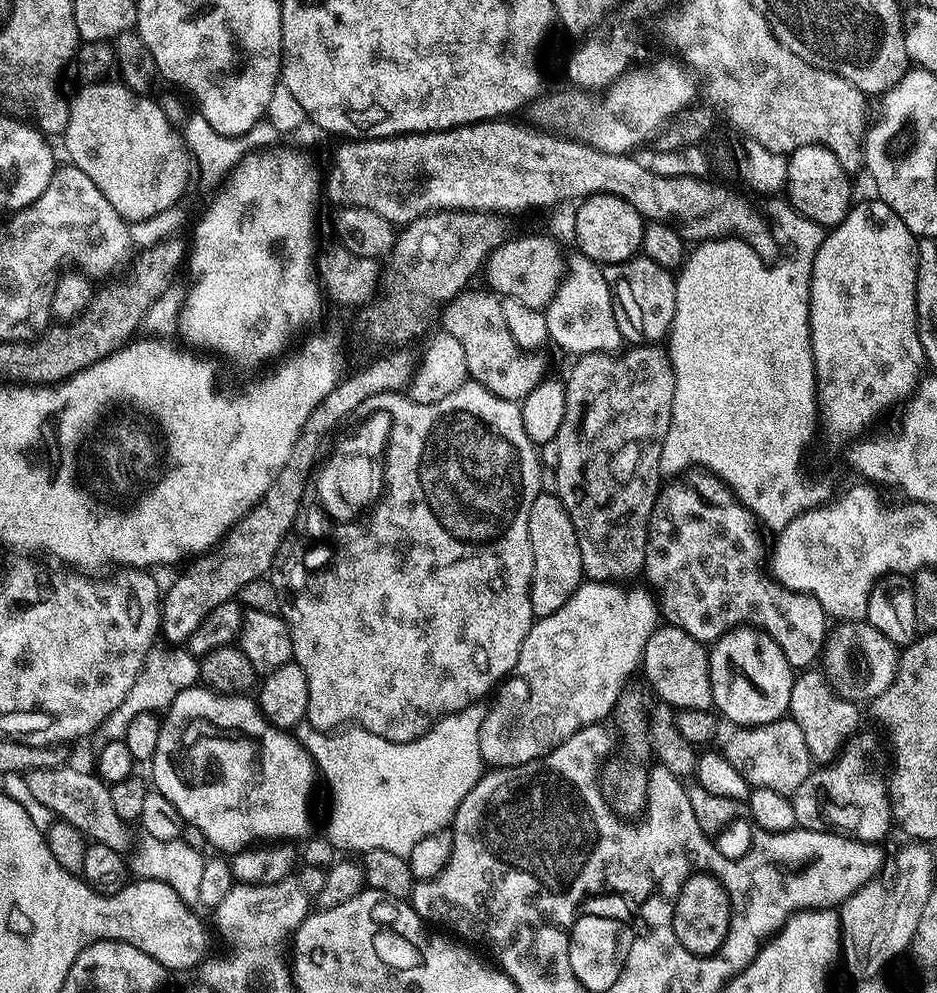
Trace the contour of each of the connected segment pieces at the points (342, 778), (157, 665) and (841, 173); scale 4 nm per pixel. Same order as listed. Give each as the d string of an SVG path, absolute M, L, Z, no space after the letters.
M480 702L466 706L461 712L437 720L423 736L405 744L382 738L369 728L344 726L339 730L321 730L307 722L301 723L294 735L316 765L317 773L328 783L328 792L332 795L332 813L328 816L326 835L333 846L337 850L349 848L359 854L390 850L390 854L406 858L426 834L445 831L456 816L458 806L462 806L462 798L474 790L486 771L480 749L485 711L485 705Z
M159 650L149 652L144 669L138 674L134 686L130 686L126 698L122 698L118 710L114 710L114 714L110 714L104 719L102 733L104 732L105 741L123 740L126 726L130 726L131 720L138 718L138 714L163 713L172 705L174 698L178 698L178 694L182 694L182 690L197 687L200 679L200 660L187 650L168 651L172 652L159 652Z
M811 144L796 148L787 157L788 182L786 187L786 199L798 211L808 219L823 225L831 230L846 218L846 214L852 209L854 197L852 197L852 184L850 174L834 158L830 150L826 150L820 144Z

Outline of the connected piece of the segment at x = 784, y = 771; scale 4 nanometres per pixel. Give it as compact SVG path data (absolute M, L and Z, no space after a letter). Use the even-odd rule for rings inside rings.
M790 718L733 732L736 733L729 738L728 745L723 745L722 751L752 788L769 788L775 792L791 794L814 771L812 755L810 750L806 750L806 738L802 738L798 722Z

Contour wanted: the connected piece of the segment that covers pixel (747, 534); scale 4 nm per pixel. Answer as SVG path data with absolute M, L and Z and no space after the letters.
M718 502L718 510L706 512L702 526L694 526L692 536L684 534L682 542L666 544L666 548L656 548L654 544L648 544L642 572L645 577L648 575L647 583L653 589L660 588L658 604L663 619L671 627L686 630L690 638L700 641L705 646L721 640L733 629L741 626L754 627L772 638L774 642L778 642L778 646L786 654L786 662L790 662L793 670L811 669L815 665L812 663L819 656L821 659L825 651L826 641L829 639L829 617L825 616L822 606L812 596L801 592L791 592L769 578L765 571L763 574L759 568L760 555L763 552L765 555L766 548L760 545L760 536L756 533L758 522L743 504L731 503Z

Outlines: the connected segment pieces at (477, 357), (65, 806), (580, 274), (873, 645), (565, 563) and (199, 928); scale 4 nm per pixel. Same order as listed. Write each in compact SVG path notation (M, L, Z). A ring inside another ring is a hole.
M465 291L448 301L442 312L443 331L462 342L462 350L466 350L468 375L475 383L503 400L522 401L540 383L545 375L544 368L516 353L516 344L512 341L512 332L504 317L504 308L499 304L501 301L487 291L472 291Z
M72 767L47 768L46 770L36 770L27 773L26 779L30 786L30 794L34 794L34 798L38 798L38 802L42 802L42 806L46 806L46 810L50 810L53 817L68 820L70 826L78 829L91 843L110 846L110 850L118 850L125 854L131 853L131 848L132 851L134 848L134 840L132 844L133 825L129 821L118 818L118 813L115 812L112 799L110 799L109 785L105 784L99 776L91 771L88 771L89 773L83 772L80 768Z
M573 255L564 280L560 283L560 289L556 296L548 304L544 312L548 339L552 344L556 343L564 352L573 352L573 357L579 358L594 353L616 354L621 351L622 337L618 330L618 322L612 305L612 288L606 282L601 265L587 256Z
M860 622L853 628L856 629L845 640L831 641L826 652L826 660L828 656L826 674L840 696L857 702L871 702L877 700L882 694L886 694L886 690L890 690L900 666L900 652L897 644L890 642L886 634L874 630L874 626ZM852 647L856 647L856 652L860 655L860 664L855 664L851 654L848 653L848 648Z
M541 491L538 498L530 506L530 522L528 523L530 550L534 558L532 585L528 591L533 617L554 614L558 606L563 606L566 598L580 589L586 573L582 566L582 550L578 550L578 534L574 530L574 522L570 522L570 514L566 514L566 506L551 491Z
M130 882L118 894L110 894L110 940L126 942L142 954L150 954L166 970L199 969L209 955L212 940L200 921L197 909L182 902L176 891L159 882Z

